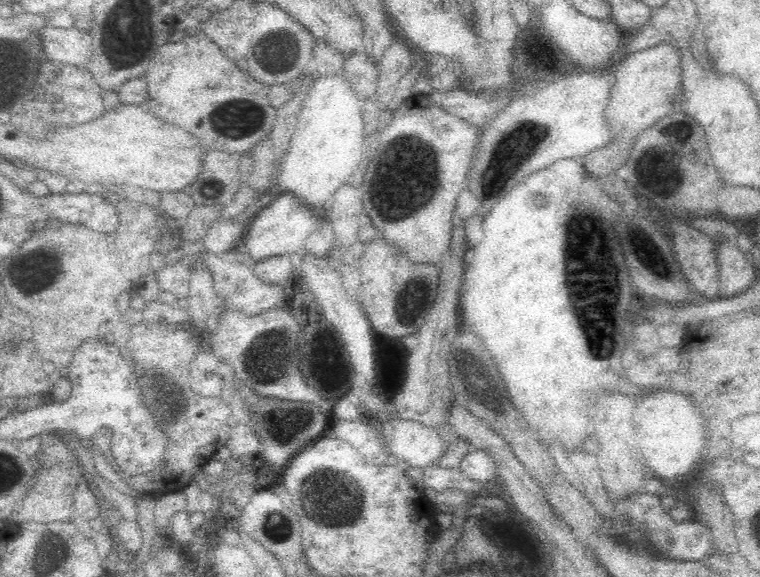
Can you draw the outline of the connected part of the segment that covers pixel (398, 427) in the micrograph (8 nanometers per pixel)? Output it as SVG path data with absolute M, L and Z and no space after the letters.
M400 418L379 420L379 426L390 457L420 468L436 465L451 438L448 433L438 433L419 422Z

